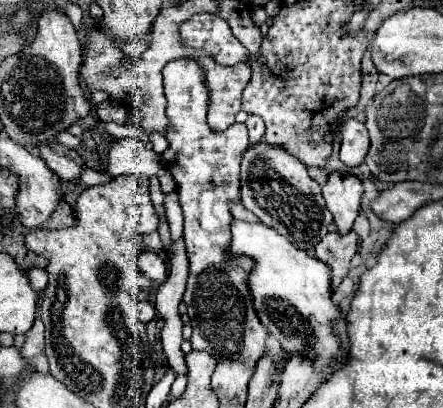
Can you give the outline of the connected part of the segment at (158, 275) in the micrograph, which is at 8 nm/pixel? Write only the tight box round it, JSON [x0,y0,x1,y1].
[139,252,169,284]

